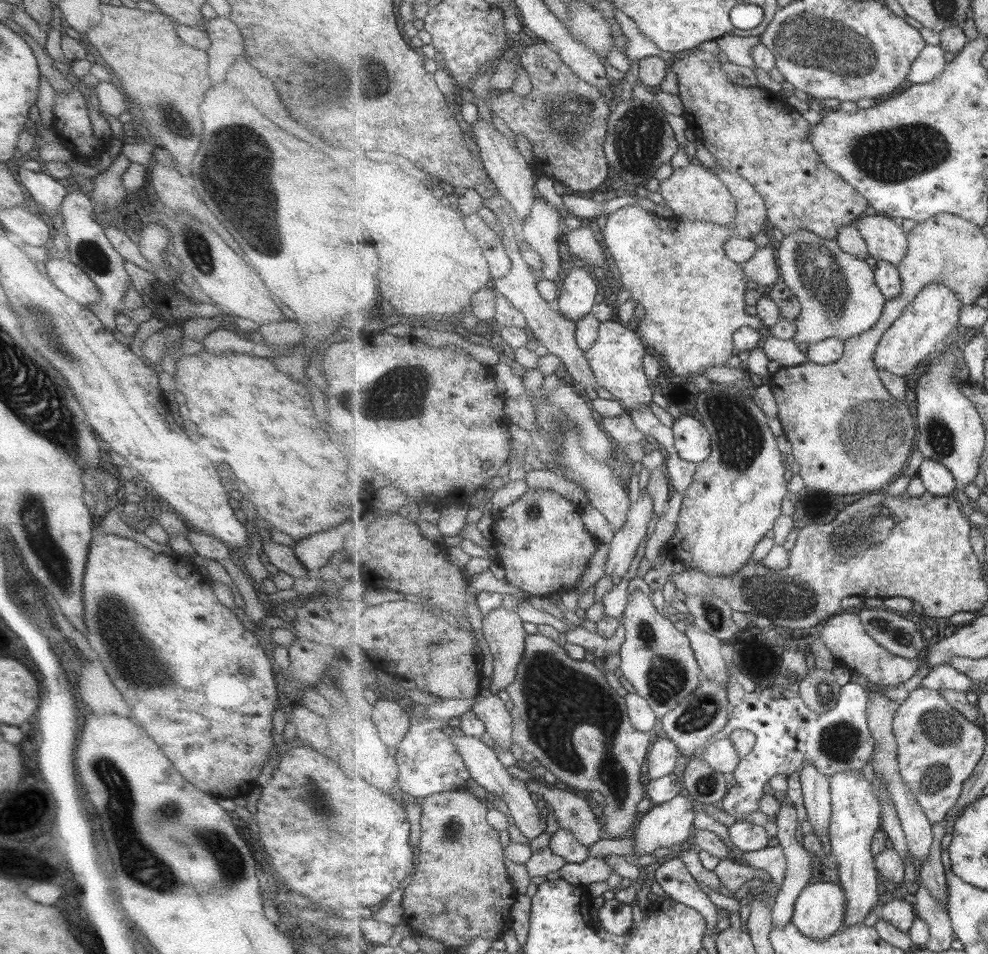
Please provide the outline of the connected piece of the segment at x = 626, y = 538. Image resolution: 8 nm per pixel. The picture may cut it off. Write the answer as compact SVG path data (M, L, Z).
M649 490L640 493L637 501L632 503L625 526L616 531L614 539L609 544L610 554L606 560L605 574L611 577L622 577L633 566L635 553L643 538L647 536L649 522L655 516L655 505Z

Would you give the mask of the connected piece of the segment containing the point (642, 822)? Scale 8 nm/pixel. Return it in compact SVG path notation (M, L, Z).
M681 792L673 800L656 805L647 813L641 815L638 824L630 833L636 841L635 855L670 853L675 846L680 846L687 842L690 838L691 830L694 830L693 820L697 818L695 809L700 809L697 802L685 792Z

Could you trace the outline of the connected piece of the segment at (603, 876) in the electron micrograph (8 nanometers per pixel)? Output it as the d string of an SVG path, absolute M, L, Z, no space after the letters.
M591 857L581 864L567 863L558 874L559 878L579 887L609 880L613 874L613 868L604 858Z

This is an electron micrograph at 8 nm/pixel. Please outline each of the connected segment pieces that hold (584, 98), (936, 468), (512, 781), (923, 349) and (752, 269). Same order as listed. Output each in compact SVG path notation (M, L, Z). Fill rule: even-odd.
M533 43L522 48L520 65L532 82L530 94L523 97L509 93L495 93L490 105L493 113L505 122L513 134L524 135L534 151L534 161L539 162L542 173L569 188L591 195L595 188L599 188L609 176L609 164L606 155L606 141L608 124L612 114L609 104L605 102L605 91L588 84L584 79L577 77L571 68L562 62L557 50L549 44Z
M924 459L919 467L917 476L921 477L926 490L942 497L954 496L957 486L955 476L941 462Z
M451 735L453 743L457 745L457 751L463 755L465 764L471 771L471 778L482 786L487 792L495 792L499 794L501 799L510 809L510 814L514 819L514 824L519 828L520 832L528 839L533 840L537 836L541 836L547 830L547 822L541 817L541 812L537 808L536 797L527 790L527 780L524 783L519 783L518 779L507 772L507 767L501 764L499 754L493 750L493 747L487 746L485 742L474 736Z
M943 283L927 285L903 311L903 316L884 334L873 358L877 370L885 369L902 377L913 372L919 362L929 362L940 347L948 343L954 332L961 327L961 308L963 301L951 287Z
M774 242L757 248L755 256L741 264L749 280L757 283L763 290L772 288L781 276L780 266L777 258L775 258L773 247L777 247Z

